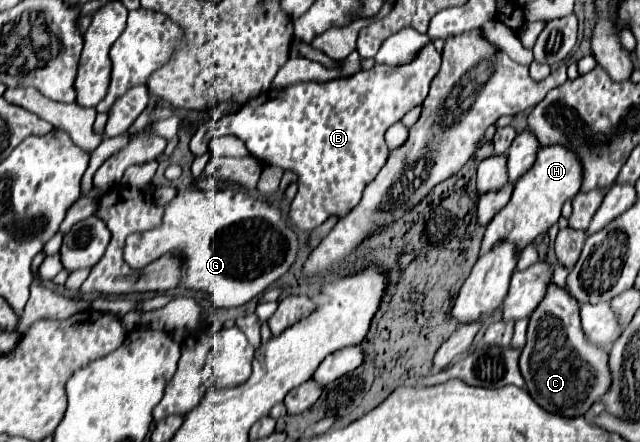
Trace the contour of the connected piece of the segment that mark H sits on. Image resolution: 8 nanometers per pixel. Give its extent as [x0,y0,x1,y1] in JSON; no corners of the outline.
[480,144,582,256]

